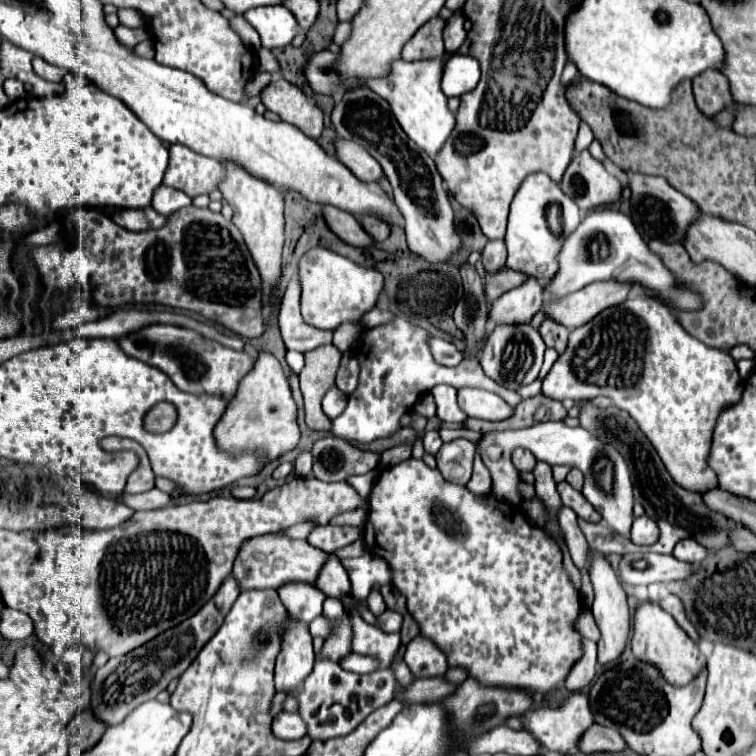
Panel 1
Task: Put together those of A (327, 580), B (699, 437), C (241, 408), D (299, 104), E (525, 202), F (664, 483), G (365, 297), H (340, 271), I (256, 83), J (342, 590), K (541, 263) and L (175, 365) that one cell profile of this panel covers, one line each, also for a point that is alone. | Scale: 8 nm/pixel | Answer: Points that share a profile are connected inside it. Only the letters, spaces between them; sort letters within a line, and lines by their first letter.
A J
B
C
D
E K
F
G H
I
L

